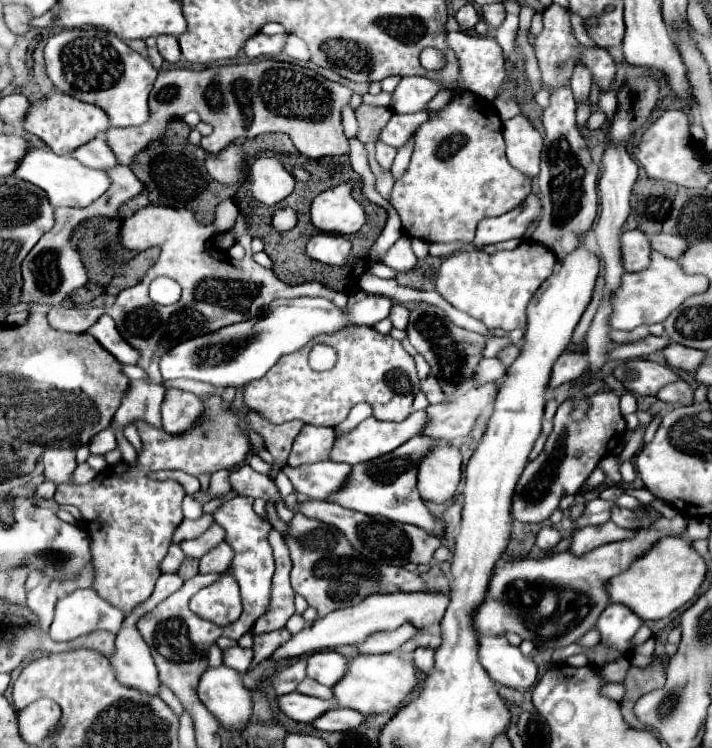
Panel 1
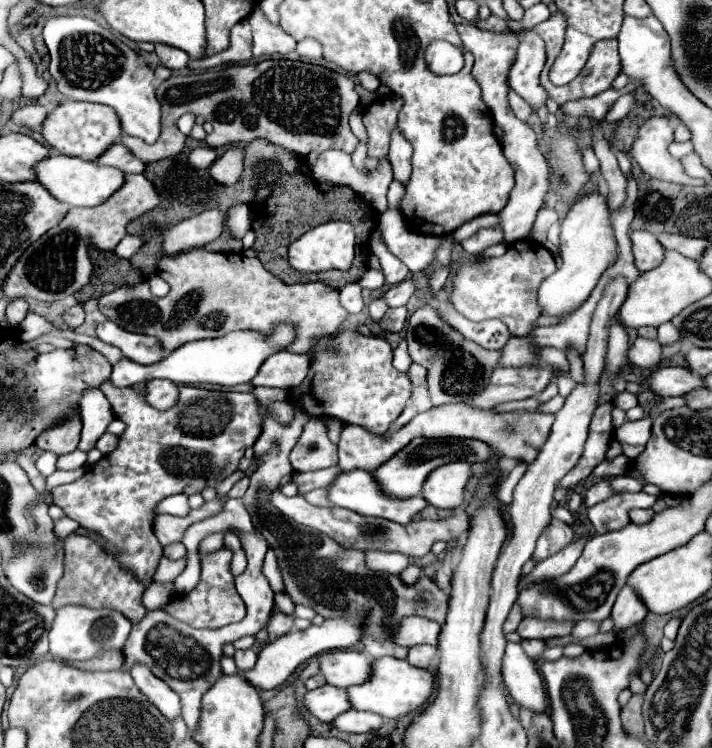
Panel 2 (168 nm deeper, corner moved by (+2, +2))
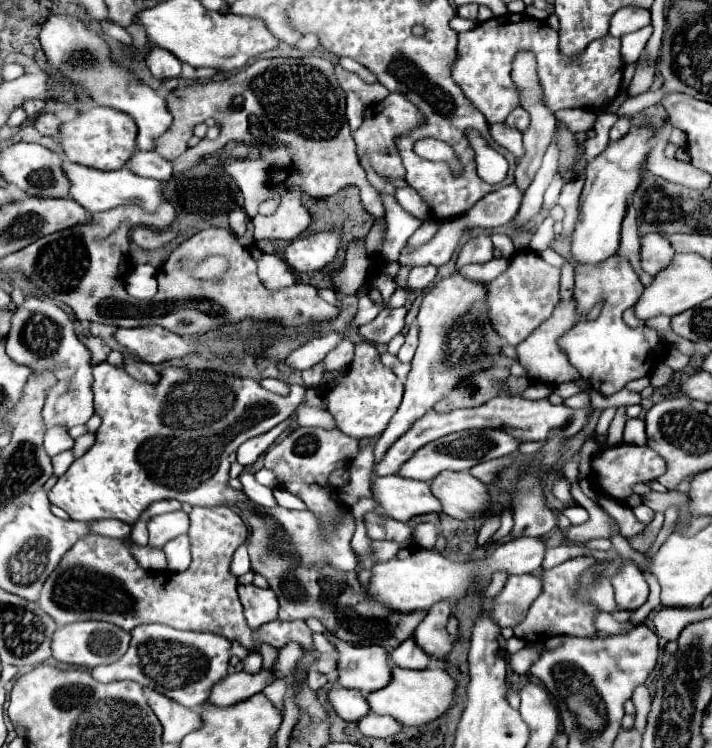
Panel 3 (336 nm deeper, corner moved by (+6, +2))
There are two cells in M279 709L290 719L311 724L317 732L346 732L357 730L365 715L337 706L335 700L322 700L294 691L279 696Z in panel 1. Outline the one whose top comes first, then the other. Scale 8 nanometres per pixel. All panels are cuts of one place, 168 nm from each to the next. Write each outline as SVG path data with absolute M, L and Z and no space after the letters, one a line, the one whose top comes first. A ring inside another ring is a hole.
M294 691L279 696L279 709L290 719L304 724L311 724L326 711L337 707L335 700L322 700Z
M335 707L317 717L311 726L315 727L317 732L346 732L357 730L357 727L365 720L365 715L342 707Z

